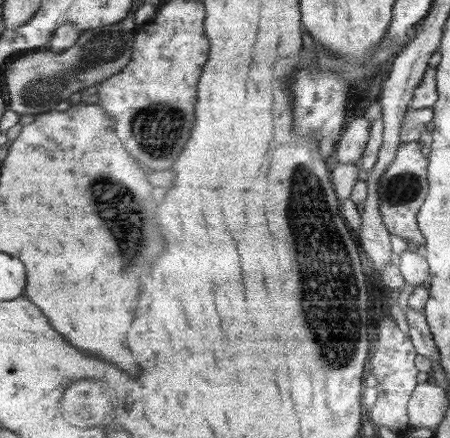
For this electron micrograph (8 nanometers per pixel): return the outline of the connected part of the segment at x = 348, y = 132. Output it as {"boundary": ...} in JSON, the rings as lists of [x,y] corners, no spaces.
{"boundary":[[[363,113],[346,126],[338,142],[338,148],[336,148],[338,163],[354,164],[363,156],[372,124],[373,122],[364,117]]]}

